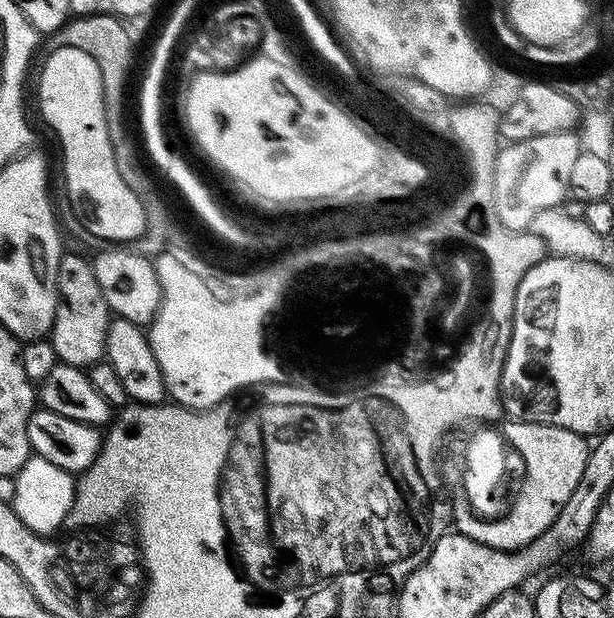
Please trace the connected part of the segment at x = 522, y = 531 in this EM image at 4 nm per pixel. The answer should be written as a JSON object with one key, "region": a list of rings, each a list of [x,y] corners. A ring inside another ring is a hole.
{"region":[[[512,419],[504,420],[501,426],[503,439],[517,451],[523,461],[523,479],[515,499],[498,518],[497,523],[507,527],[511,533],[500,533],[497,529],[483,529],[489,525],[486,518],[476,516],[464,500],[459,499],[453,509],[454,530],[485,546],[513,552],[538,538],[554,522],[563,504],[571,497],[583,477],[589,458],[590,442],[580,433],[554,425],[523,423]]]}

